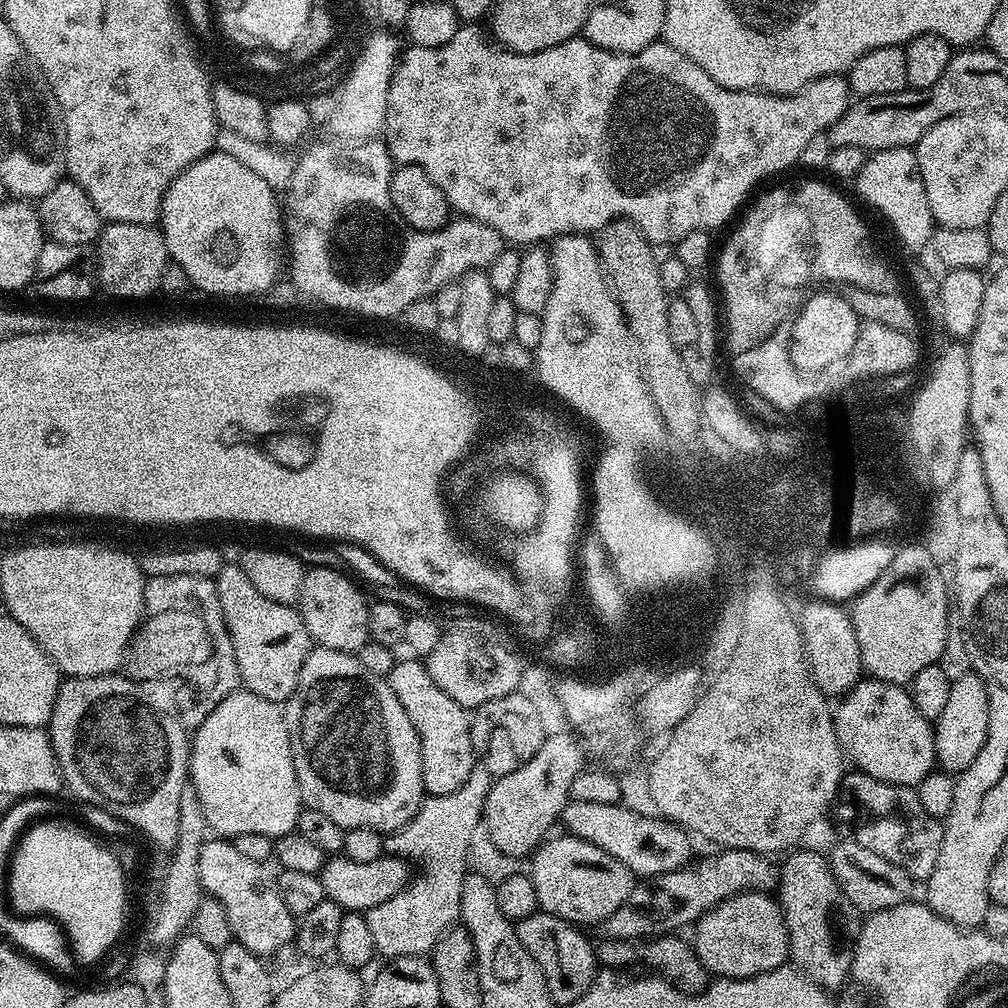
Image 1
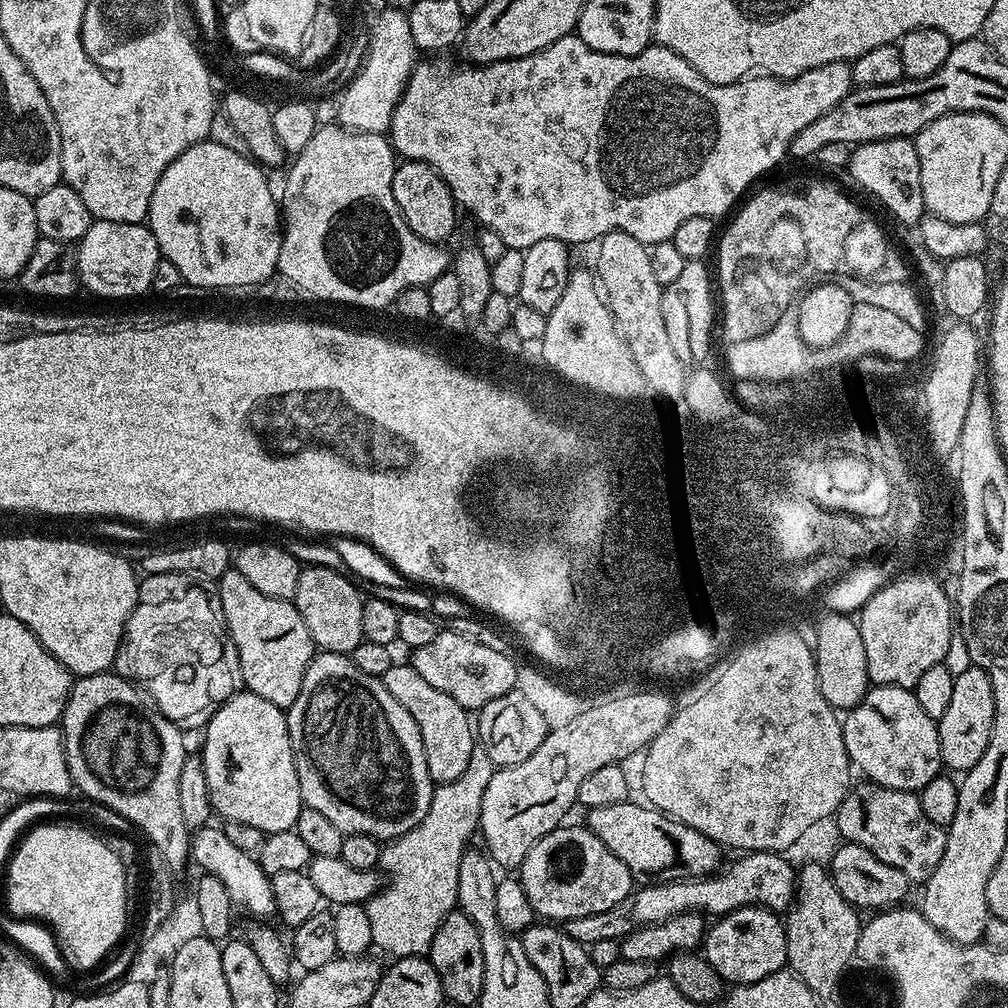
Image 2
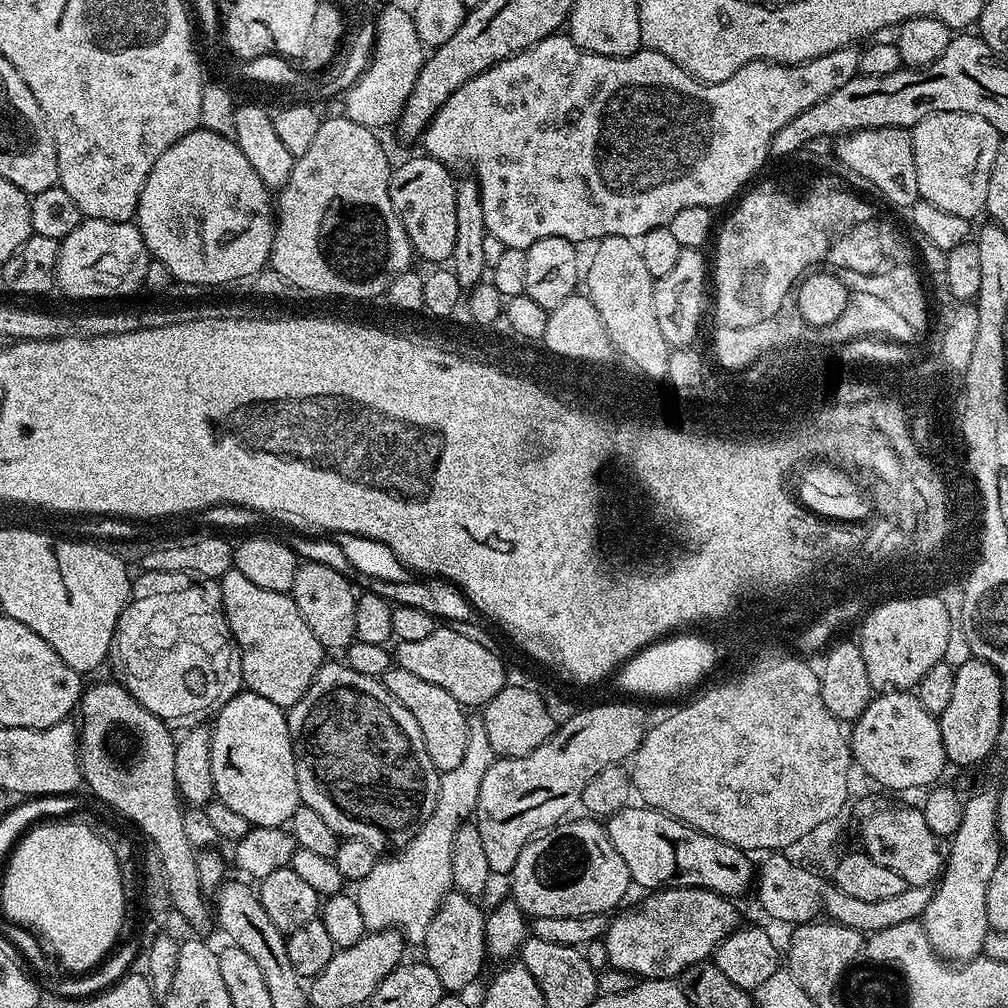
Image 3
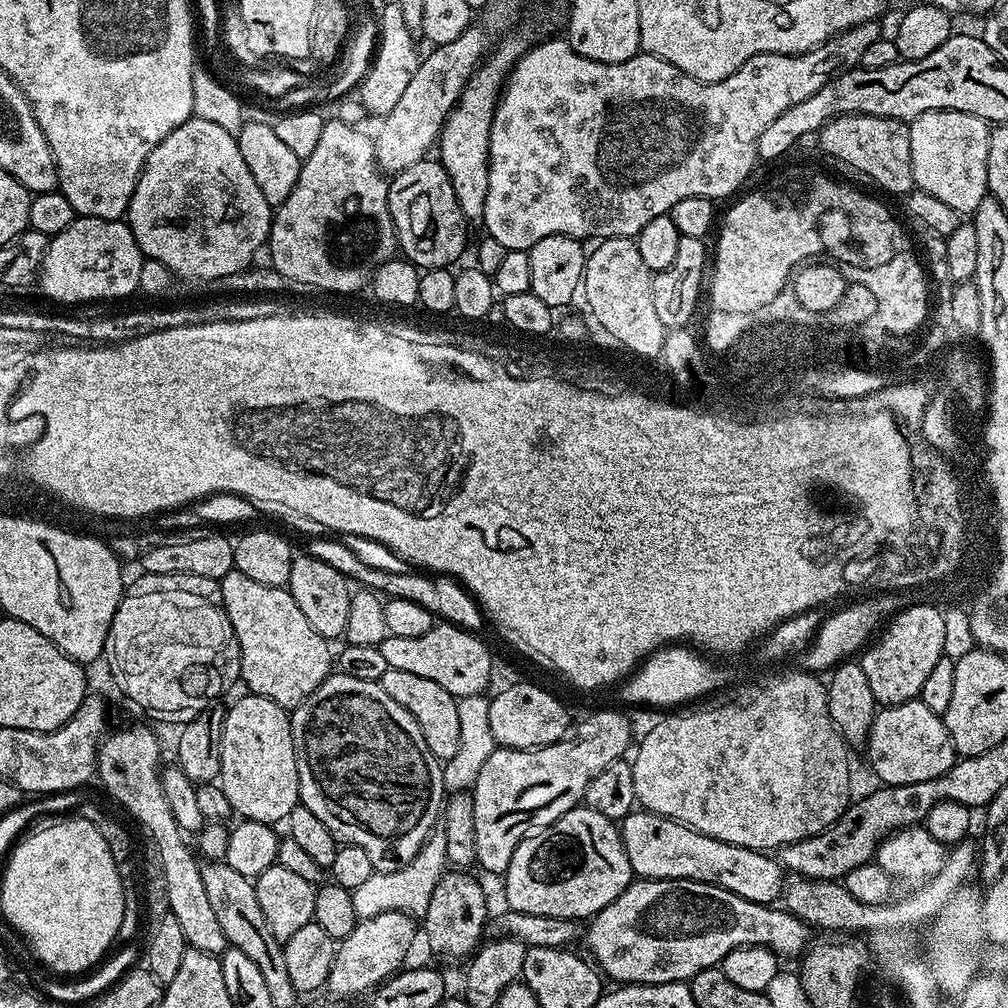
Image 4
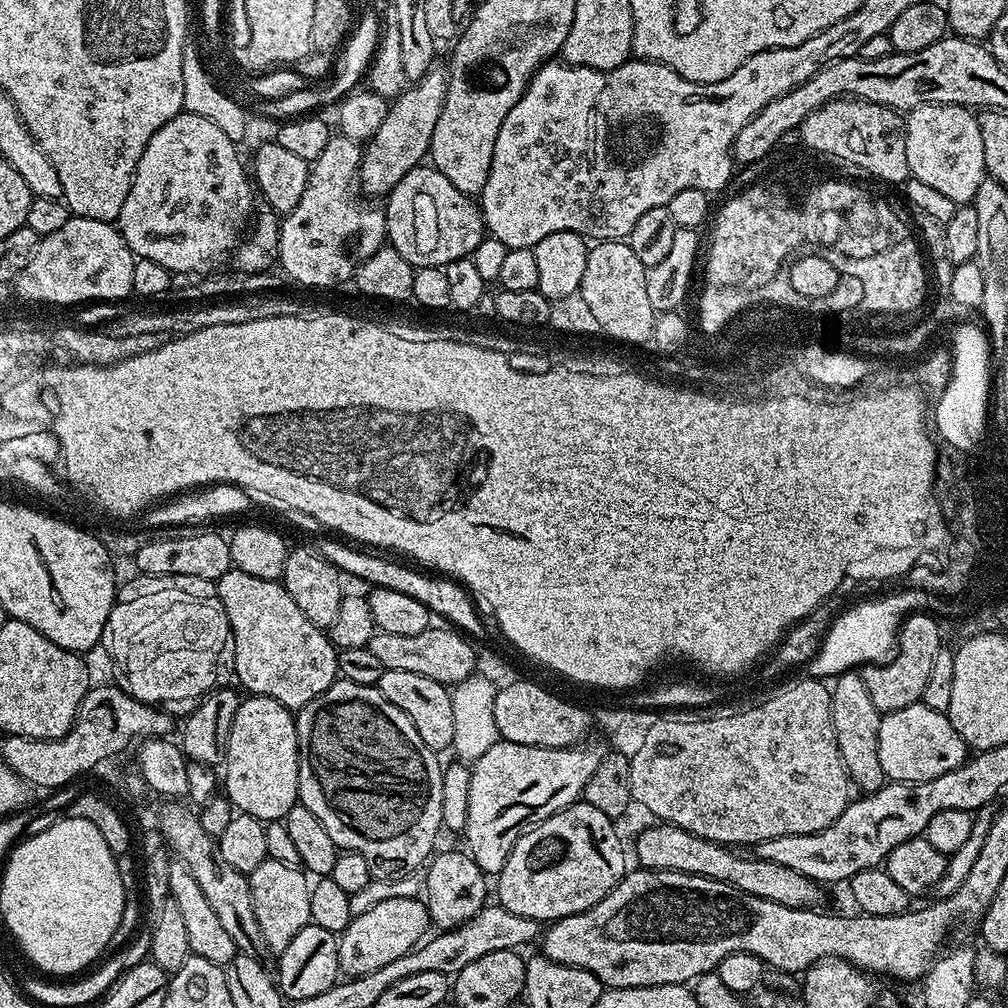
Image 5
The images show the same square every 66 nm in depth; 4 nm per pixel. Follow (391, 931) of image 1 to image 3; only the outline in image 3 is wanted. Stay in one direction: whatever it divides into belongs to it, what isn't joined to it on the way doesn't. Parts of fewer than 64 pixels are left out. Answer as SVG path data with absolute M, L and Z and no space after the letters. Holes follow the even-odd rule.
M469 719L466 754L454 770L440 773L438 794L434 810L430 810L430 818L422 822L418 834L410 838L405 848L377 859L374 870L370 870L366 878L355 881L354 895L358 911L362 913L362 922L368 932L395 928L404 935L409 945L423 945L430 918L434 918L442 898L453 891L450 854L454 854L454 834L458 834L458 826L465 824L475 813L482 778L486 778L486 770L490 770L497 759L483 719Z

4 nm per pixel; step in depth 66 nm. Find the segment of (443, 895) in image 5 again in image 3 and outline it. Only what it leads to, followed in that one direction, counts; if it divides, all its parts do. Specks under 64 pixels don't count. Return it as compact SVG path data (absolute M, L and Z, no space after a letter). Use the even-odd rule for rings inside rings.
M455 890L448 892L446 898L438 906L434 918L430 918L430 926L426 930L426 938L422 945L423 959L438 974L438 982L442 982L445 993L460 994L480 976L486 961L484 947L485 909L480 909L473 897Z

